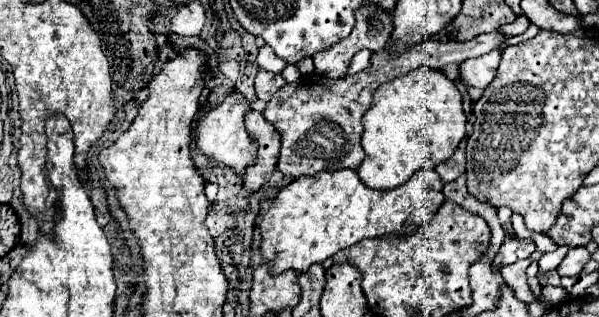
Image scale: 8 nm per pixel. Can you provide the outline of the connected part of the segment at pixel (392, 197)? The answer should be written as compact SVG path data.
M353 169L319 173L307 179L295 179L279 191L271 207L257 223L261 237L259 249L271 275L293 269L305 273L313 263L331 259L337 251L347 249L367 237L401 237L411 235L425 225L445 201L443 183L433 169L417 171L405 185L389 191L367 189Z

